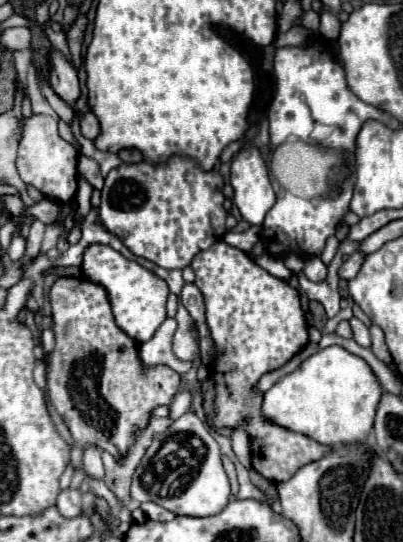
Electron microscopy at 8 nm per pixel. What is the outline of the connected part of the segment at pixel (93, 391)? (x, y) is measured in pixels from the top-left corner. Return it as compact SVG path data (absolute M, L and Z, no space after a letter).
M59 277L49 289L49 301L53 311L55 349L47 357L47 397L63 417L77 447L97 447L111 453L117 461L123 461L133 449L137 433L149 425L153 409L171 405L175 393L179 391L181 375L167 365L143 367L137 341L115 323L105 287L85 277Z

